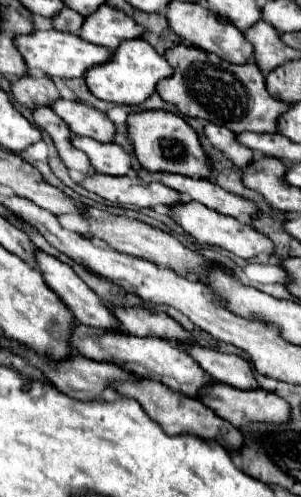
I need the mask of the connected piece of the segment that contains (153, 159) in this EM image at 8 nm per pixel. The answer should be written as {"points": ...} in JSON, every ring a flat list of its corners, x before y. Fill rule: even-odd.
{"points":[[141,111,141,113,131,113,127,123,129,123,129,137,135,147,135,155,147,171,175,173,193,179,209,179,211,159,205,155,195,129,181,115,167,111]]}

